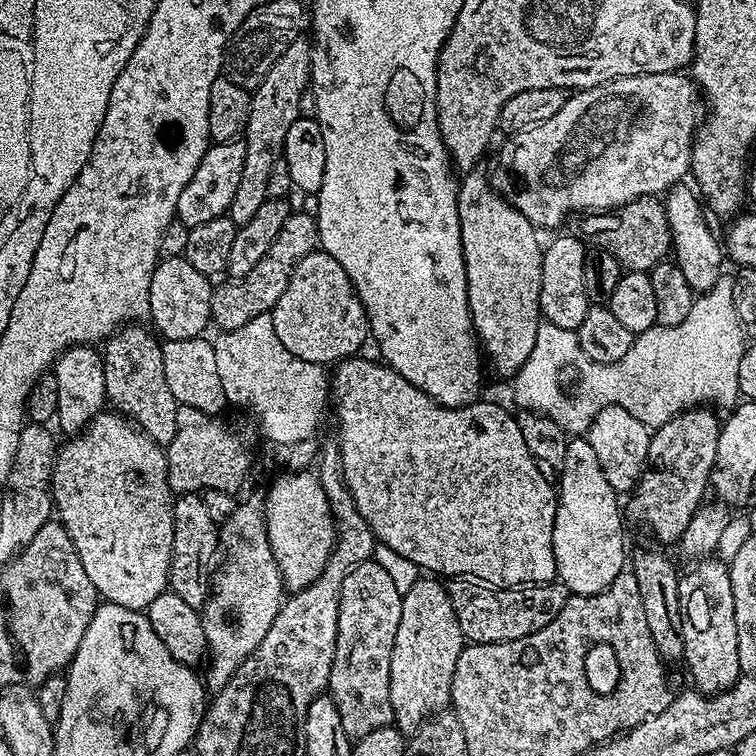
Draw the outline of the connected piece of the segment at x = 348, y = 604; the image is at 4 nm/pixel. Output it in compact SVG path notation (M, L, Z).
M376 559L362 562L346 574L340 591L336 653L327 691L334 706L338 706L342 730L353 741L393 723L390 653L394 651L394 634L398 634L398 618L402 618L402 593Z

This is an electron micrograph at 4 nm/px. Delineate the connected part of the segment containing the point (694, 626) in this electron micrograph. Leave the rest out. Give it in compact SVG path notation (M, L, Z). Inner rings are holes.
M716 558L699 561L688 573L680 576L678 598L682 618L682 638L684 639L683 667L688 667L692 675L695 691L706 696L717 696L726 692L740 681L740 659L738 658L738 634L740 623L734 618L734 590L728 573L729 565Z

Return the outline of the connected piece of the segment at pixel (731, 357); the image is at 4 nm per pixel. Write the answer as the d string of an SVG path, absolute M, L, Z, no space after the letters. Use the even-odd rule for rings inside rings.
M722 278L709 292L701 292L695 297L686 322L670 328L657 326L645 332L635 333L630 350L626 350L624 357L613 364L590 362L582 354L575 332L542 322L538 326L530 356L516 372L516 385L513 386L512 392L516 395L517 409L541 412L558 422L558 426L562 426L562 430L569 434L587 433L590 425L597 423L600 411L615 404L630 410L634 418L641 420L650 430L655 430L670 422L672 416L697 406L731 409L740 396L738 362L742 362L745 347L744 327L738 322L738 314L734 314L734 286L731 279ZM567 368L576 368L576 385L573 386L572 392L564 389L564 371Z

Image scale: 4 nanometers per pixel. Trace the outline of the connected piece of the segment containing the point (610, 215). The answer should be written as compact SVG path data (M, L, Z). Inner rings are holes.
M643 196L621 208L613 208L603 214L584 214L574 228L575 235L592 248L606 250L618 258L621 269L629 272L649 273L659 263L667 261L672 251L670 224L666 222L666 210L657 197Z

